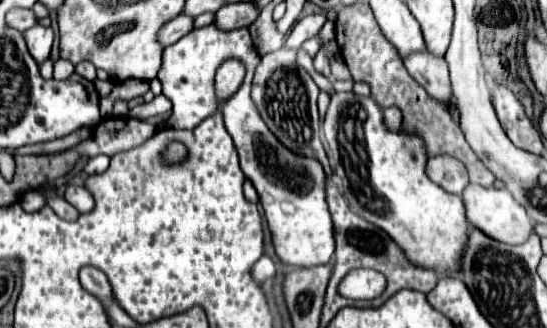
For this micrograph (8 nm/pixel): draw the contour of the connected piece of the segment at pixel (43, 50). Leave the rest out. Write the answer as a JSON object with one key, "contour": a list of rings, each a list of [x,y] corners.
{"contour":[[[31,27],[25,33],[25,41],[27,41],[27,49],[33,55],[33,59],[41,65],[45,59],[49,59],[51,53],[51,45],[53,45],[53,29],[51,27]]]}

